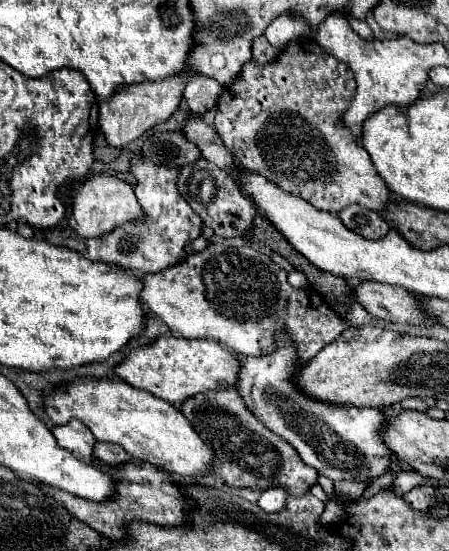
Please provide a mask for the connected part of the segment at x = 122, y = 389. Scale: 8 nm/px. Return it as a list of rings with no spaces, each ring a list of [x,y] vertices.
[[[78,379],[66,391],[52,391],[46,395],[46,415],[54,425],[66,425],[70,419],[80,419],[96,439],[122,445],[132,459],[148,461],[170,473],[182,477],[204,477],[212,471],[214,447],[194,433],[194,427],[182,411],[154,397],[148,391],[136,389],[120,379]]]

